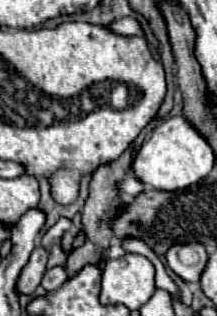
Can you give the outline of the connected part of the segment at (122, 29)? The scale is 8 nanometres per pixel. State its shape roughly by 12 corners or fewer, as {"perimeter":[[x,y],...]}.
{"perimeter":[[133,17],[105,25],[115,35],[145,37],[139,21]]}

